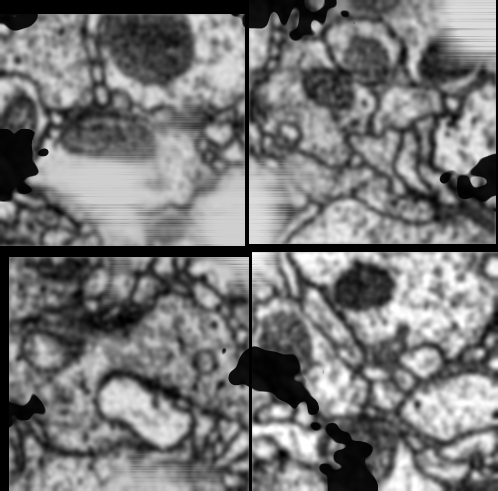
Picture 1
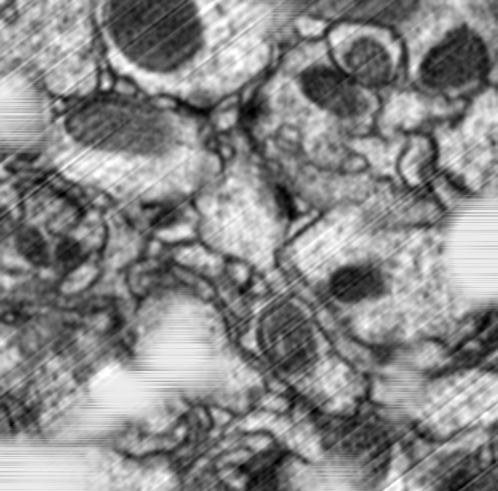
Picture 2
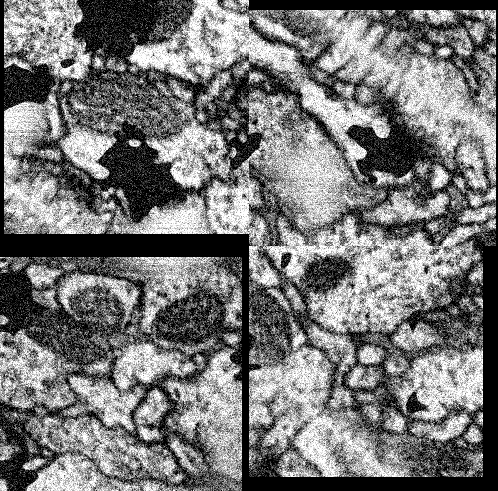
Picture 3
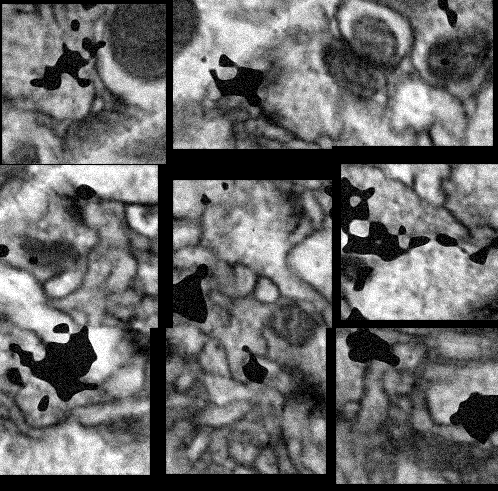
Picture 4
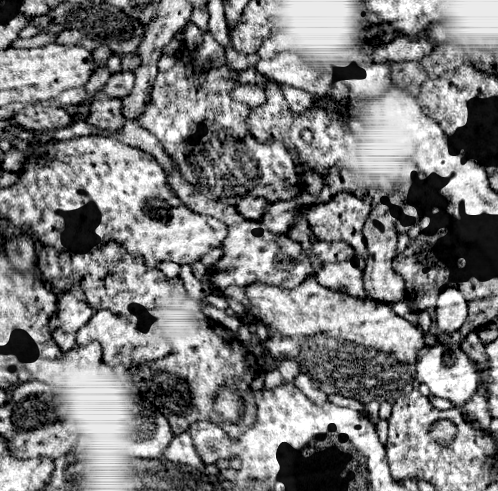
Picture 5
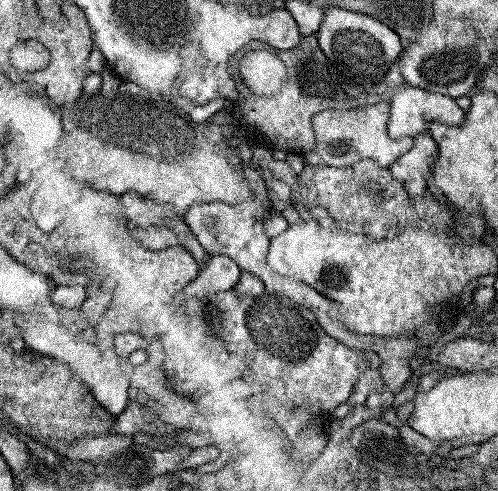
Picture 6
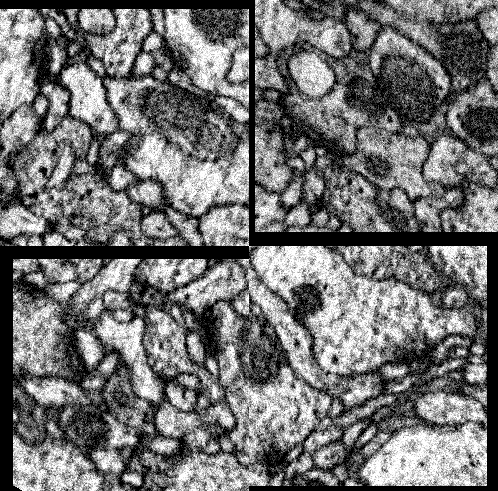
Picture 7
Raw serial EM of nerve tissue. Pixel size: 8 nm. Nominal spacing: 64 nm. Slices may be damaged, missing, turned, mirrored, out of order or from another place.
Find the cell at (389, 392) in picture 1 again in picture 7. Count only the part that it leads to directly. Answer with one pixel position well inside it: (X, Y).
(328, 458)

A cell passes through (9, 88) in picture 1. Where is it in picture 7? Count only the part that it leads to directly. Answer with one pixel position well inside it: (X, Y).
(88, 101)

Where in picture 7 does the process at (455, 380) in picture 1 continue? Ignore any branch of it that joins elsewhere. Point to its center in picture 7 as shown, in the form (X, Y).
(420, 461)

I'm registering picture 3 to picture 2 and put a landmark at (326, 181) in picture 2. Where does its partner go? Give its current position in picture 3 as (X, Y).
(58, 424)

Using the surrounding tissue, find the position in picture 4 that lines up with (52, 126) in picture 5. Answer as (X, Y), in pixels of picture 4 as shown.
(462, 338)

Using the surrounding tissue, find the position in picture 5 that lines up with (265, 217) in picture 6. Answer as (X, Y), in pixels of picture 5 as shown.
(224, 265)

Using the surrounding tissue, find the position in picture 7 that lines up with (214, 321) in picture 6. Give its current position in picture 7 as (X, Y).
(208, 328)

